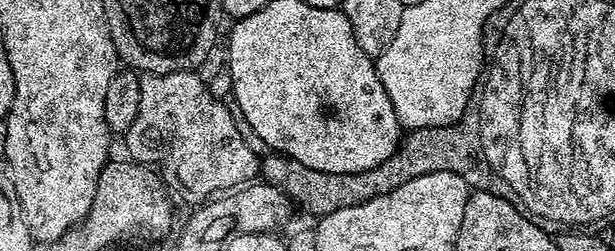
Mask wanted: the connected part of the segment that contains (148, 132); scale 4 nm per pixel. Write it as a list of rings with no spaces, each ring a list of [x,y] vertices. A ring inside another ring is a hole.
[[[186,72],[184,74],[145,74],[141,78],[141,91],[139,92],[139,116],[135,116],[135,124],[131,124],[131,128],[123,135],[123,142],[129,149],[128,157],[134,163],[140,164],[142,167],[150,168],[154,166],[155,169],[161,173],[161,178],[182,198],[185,202],[193,202],[192,204],[204,204],[210,198],[216,198],[226,192],[232,192],[256,179],[259,174],[259,158],[255,152],[251,152],[247,148],[246,141],[242,136],[239,136],[239,131],[236,127],[235,120],[232,119],[231,112],[228,110],[226,103],[220,98],[217,99],[203,83],[197,79],[198,75],[193,72]]]

